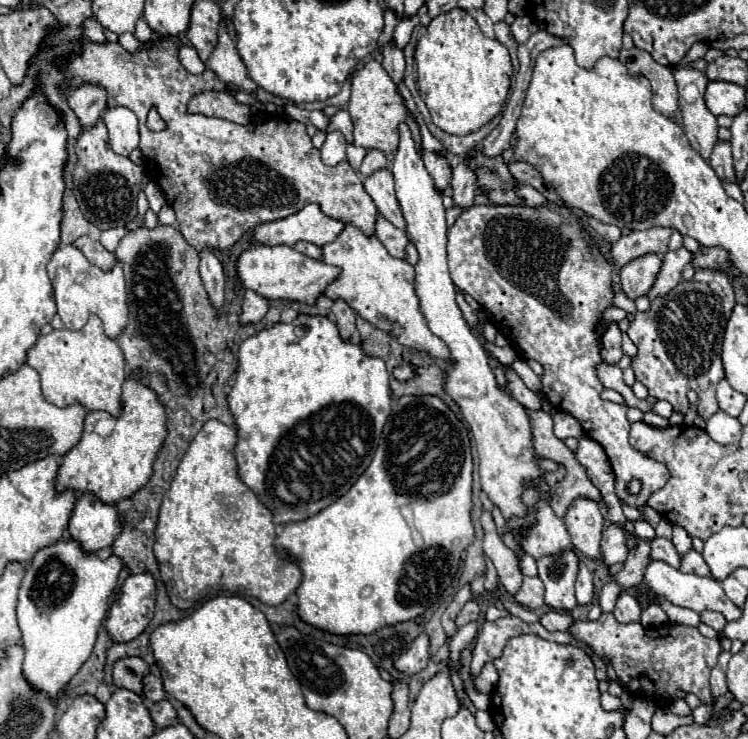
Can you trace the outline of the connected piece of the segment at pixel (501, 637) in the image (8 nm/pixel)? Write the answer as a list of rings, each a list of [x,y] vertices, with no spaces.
[[[505,616],[505,618],[497,618],[495,622],[485,622],[477,634],[477,644],[473,648],[473,662],[471,662],[471,676],[479,676],[481,668],[491,662],[493,658],[501,656],[505,644],[509,638],[513,636],[521,636],[521,634],[539,634],[545,640],[553,640],[559,644],[575,644],[579,648],[583,648],[585,652],[589,652],[589,656],[595,662],[595,678],[597,680],[607,680],[607,666],[601,658],[593,656],[593,652],[579,640],[575,640],[573,636],[569,636],[567,632],[549,632],[545,630],[541,624],[525,624],[521,618],[517,616]]]

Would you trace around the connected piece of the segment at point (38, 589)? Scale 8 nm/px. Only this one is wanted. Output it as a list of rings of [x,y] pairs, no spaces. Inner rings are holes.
[[[73,538],[45,546],[27,564],[19,588],[17,618],[25,646],[23,674],[33,688],[57,698],[89,658],[121,568],[119,556],[111,554],[101,560],[97,554],[85,552]]]

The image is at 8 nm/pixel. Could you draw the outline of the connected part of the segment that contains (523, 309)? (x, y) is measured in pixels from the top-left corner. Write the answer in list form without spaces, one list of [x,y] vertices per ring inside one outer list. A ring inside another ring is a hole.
[[[547,202],[545,206],[471,206],[467,208],[457,220],[455,226],[449,230],[447,242],[449,254],[449,272],[455,286],[469,296],[473,296],[487,312],[493,314],[493,324],[499,326],[497,330],[513,340],[511,344],[519,350],[521,356],[527,360],[537,360],[543,366],[543,394],[545,398],[561,412],[571,414],[579,420],[583,430],[599,442],[611,462],[615,472],[615,490],[621,502],[641,508],[647,498],[663,488],[669,480],[669,470],[663,462],[645,456],[643,452],[635,450],[629,444],[629,420],[625,416],[625,404],[613,404],[601,398],[603,384],[597,378],[595,370],[603,362],[601,360],[601,334],[597,332],[597,324],[605,308],[611,306],[615,296],[613,284],[613,264],[601,256],[599,250],[593,248],[593,240],[589,232],[581,226],[581,218],[575,216],[569,206],[561,206],[555,202]],[[531,232],[543,234],[543,238],[531,236]],[[631,480],[641,482],[639,494],[631,494],[627,490]]]

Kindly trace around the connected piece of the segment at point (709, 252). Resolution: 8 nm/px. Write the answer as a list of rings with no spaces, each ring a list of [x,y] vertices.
[[[705,248],[705,252],[701,252],[701,256],[693,256],[693,264],[697,268],[713,268],[713,270],[723,270],[721,268],[721,260],[725,260],[725,264],[731,264],[729,262],[729,256],[725,256],[725,250],[721,248]]]

